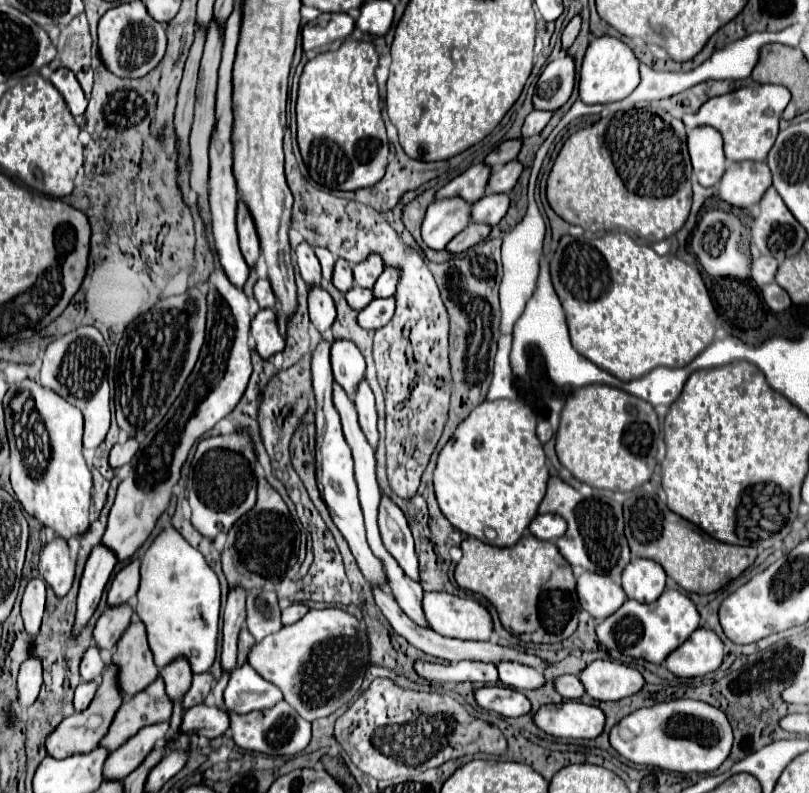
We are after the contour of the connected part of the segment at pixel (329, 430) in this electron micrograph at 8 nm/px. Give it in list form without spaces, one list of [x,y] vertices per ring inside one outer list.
[[[320,338],[314,354],[312,354],[312,382],[314,382],[314,394],[316,394],[316,480],[318,488],[322,494],[322,500],[328,506],[328,512],[340,530],[340,534],[346,538],[364,578],[372,586],[384,586],[386,578],[380,566],[380,560],[372,554],[366,534],[364,534],[364,520],[362,520],[362,510],[358,504],[358,492],[356,492],[356,482],[354,482],[354,468],[352,468],[352,454],[350,448],[342,436],[342,426],[340,426],[340,416],[334,408],[332,402],[332,368],[330,368],[330,342],[326,338]]]

